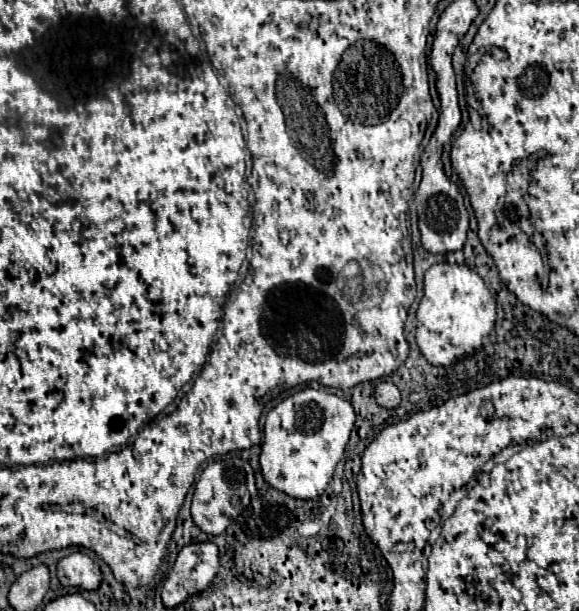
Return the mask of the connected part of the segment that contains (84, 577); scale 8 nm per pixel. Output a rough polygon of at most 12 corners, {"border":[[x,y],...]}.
{"border":[[85,553],[59,561],[57,579],[63,587],[93,591],[101,571]]}

